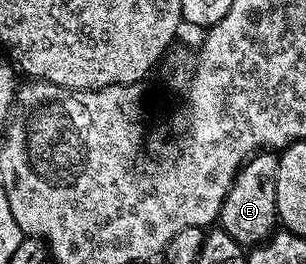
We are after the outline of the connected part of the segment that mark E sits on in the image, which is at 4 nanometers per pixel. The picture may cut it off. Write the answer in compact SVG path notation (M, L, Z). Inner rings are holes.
M274 150L255 152L241 168L228 190L218 215L221 231L227 232L237 244L257 246L270 239L279 223L276 206L276 170L279 153ZM275 224L275 225L274 225Z

